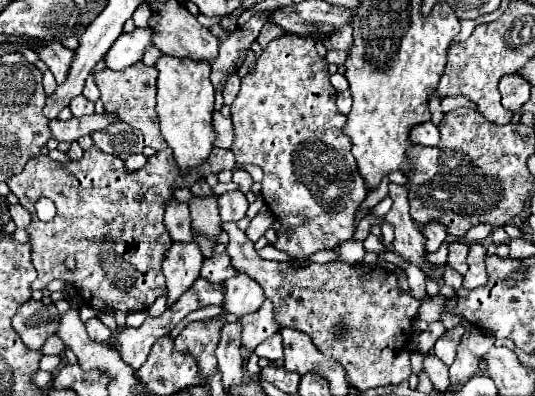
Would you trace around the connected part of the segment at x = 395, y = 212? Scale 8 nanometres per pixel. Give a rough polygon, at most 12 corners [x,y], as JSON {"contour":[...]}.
{"contour":[[390,183],[394,251],[440,281],[446,265],[426,259],[424,233],[408,213],[408,191]]}

